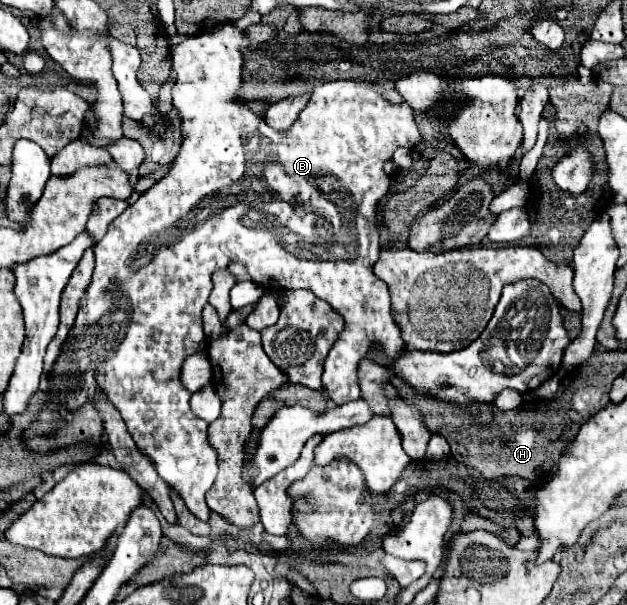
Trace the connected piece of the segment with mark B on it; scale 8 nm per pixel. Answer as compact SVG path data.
M223 24L217 26L211 32L203 32L201 36L189 38L183 44L179 44L177 48L173 48L171 52L171 60L173 60L173 70L175 70L175 84L173 84L173 104L179 110L181 116L181 134L183 134L183 142L181 142L181 150L177 154L177 158L173 160L173 166L169 168L169 172L157 182L153 184L147 192L143 192L139 196L139 200L131 206L127 206L127 210L117 216L107 234L93 246L95 250L95 272L91 278L91 284L85 292L85 296L79 302L79 312L75 318L75 324L61 348L59 358L55 360L53 368L45 374L47 380L57 378L57 376L89 376L89 384L85 384L85 388L73 386L67 388L69 396L59 396L59 398L47 398L47 404L59 404L63 406L67 412L75 412L77 408L89 404L95 396L95 392L103 392L107 396L107 400L119 410L121 418L127 424L127 430L131 434L131 438L135 440L135 446L141 454L145 454L147 458L151 458L151 462L155 464L157 474L183 498L185 506L189 508L189 512L203 522L209 522L211 510L205 502L205 494L207 490L213 486L213 478L217 476L217 452L215 448L209 444L207 438L207 428L209 424L201 418L197 418L189 406L189 398L191 392L181 384L181 366L183 360L195 352L205 354L207 352L207 342L205 342L205 332L203 332L203 322L201 322L201 310L207 304L209 292L211 292L211 274L217 268L227 268L231 262L241 262L243 266L247 266L251 278L263 286L265 290L273 292L273 290L291 290L291 288L305 288L311 290L317 298L325 300L331 304L331 308L343 316L345 320L345 328L339 334L339 338L335 340L331 352L325 358L325 372L323 372L323 390L329 394L329 398L335 404L345 404L351 400L359 400L361 398L361 388L359 388L359 380L357 380L357 368L359 362L369 358L369 352L373 348L383 350L383 354L387 358L397 358L403 350L405 350L405 342L401 338L401 328L395 322L393 314L391 314L391 298L389 298L389 288L383 280L379 280L373 274L373 264L379 260L381 254L381 244L379 244L379 228L377 228L377 208L379 202L385 198L385 194L391 188L391 180L389 176L383 172L383 162L387 158L393 156L393 152L397 148L413 148L421 142L421 134L419 128L415 124L415 112L411 110L411 106L407 102L403 104L391 104L381 92L377 92L369 82L361 82L361 80L335 80L335 82L325 82L323 86L313 90L313 96L309 100L309 104L301 110L299 118L293 122L291 128L279 132L273 130L271 126L267 126L253 110L249 110L241 98L237 98L235 94L241 90L241 76L243 76L243 52L241 48L247 48L251 44L251 40L247 40L247 36L235 28L233 24Z

